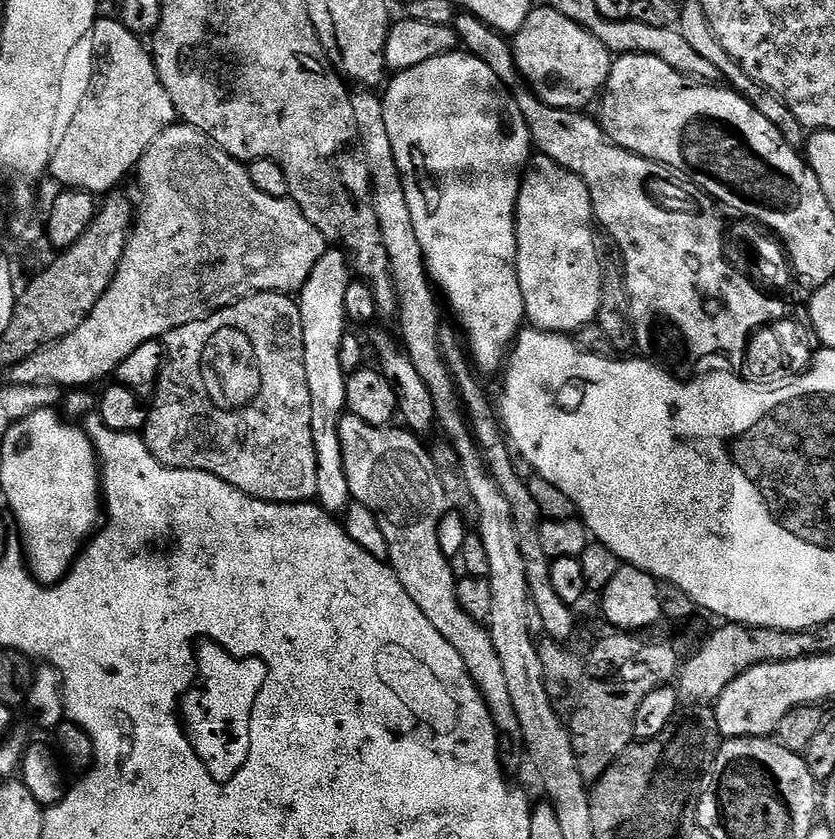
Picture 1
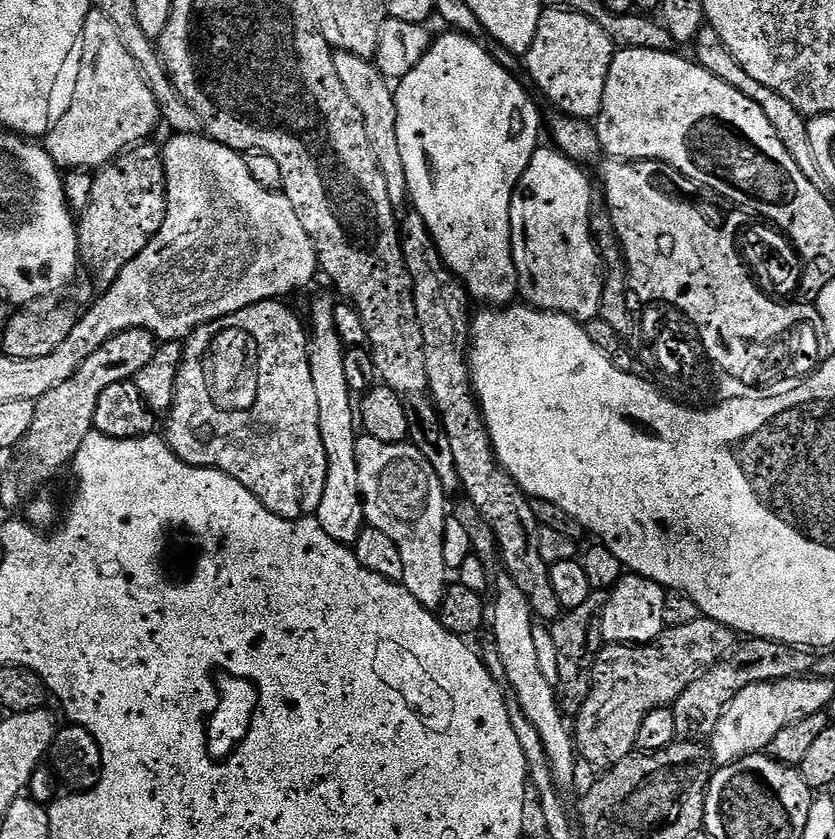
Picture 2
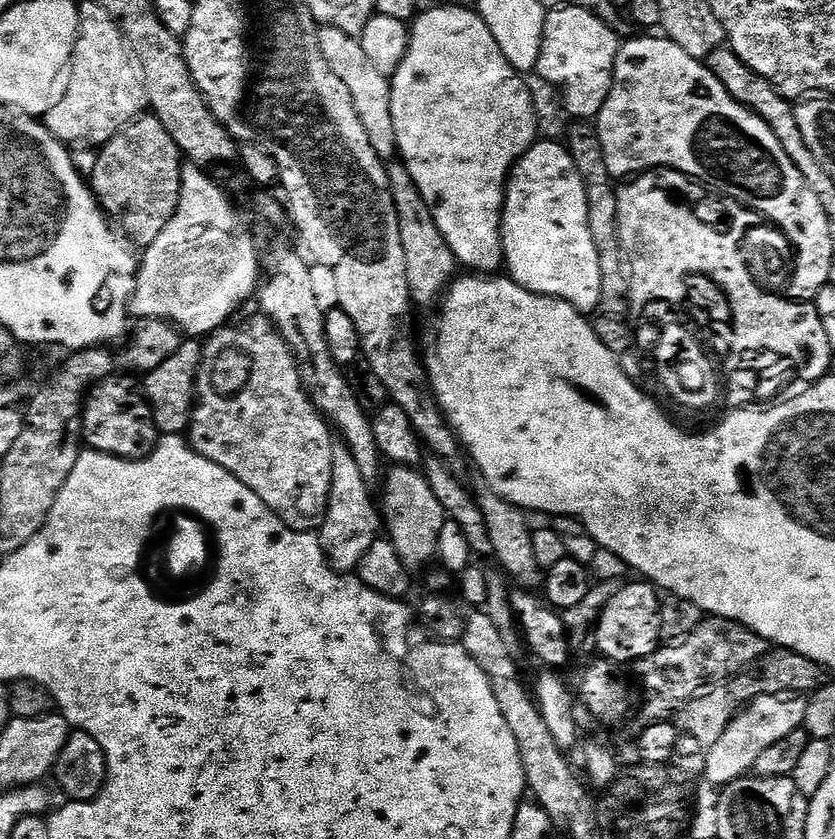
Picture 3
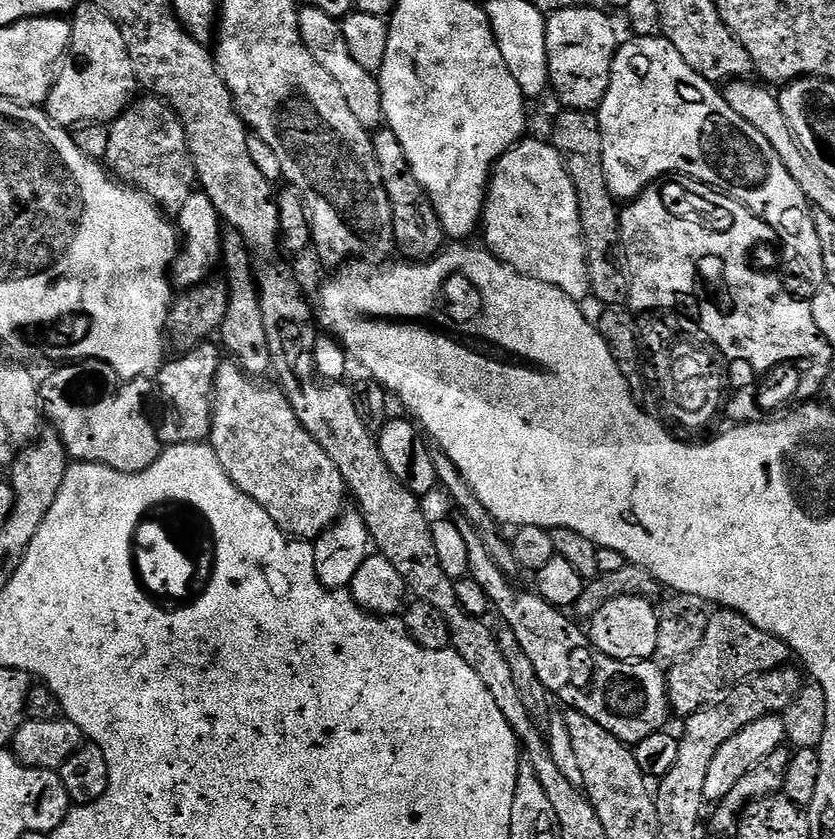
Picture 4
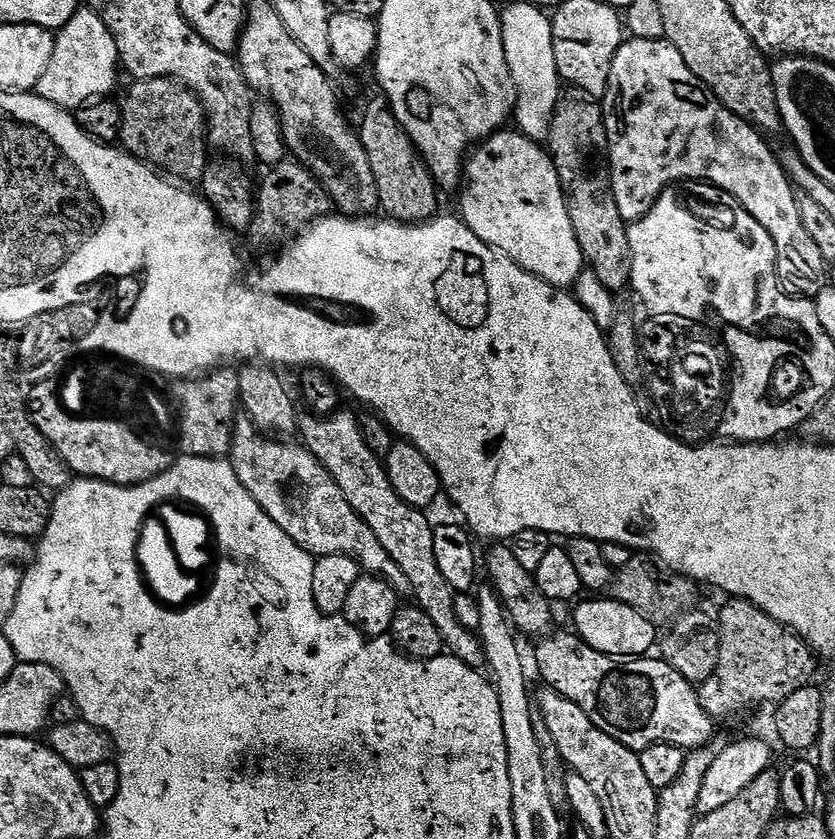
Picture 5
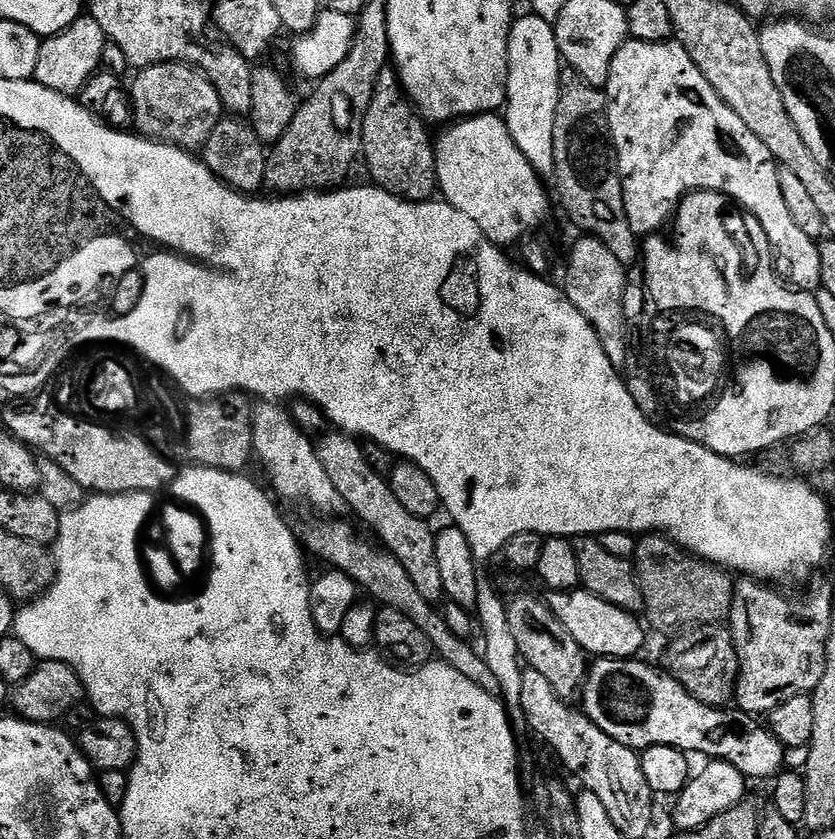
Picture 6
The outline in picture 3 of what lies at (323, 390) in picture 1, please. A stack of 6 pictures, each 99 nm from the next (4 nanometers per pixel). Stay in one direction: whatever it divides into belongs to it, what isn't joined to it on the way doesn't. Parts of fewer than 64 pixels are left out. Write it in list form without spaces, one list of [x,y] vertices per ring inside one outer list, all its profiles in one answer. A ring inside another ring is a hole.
[[[333,447],[332,450],[332,481],[328,506],[324,510],[318,524],[320,545],[326,554],[328,564],[335,572],[352,574],[357,571],[363,555],[370,550],[382,532],[382,516],[377,505],[372,504],[372,496],[368,493],[369,483],[358,470],[358,464],[348,448]]]

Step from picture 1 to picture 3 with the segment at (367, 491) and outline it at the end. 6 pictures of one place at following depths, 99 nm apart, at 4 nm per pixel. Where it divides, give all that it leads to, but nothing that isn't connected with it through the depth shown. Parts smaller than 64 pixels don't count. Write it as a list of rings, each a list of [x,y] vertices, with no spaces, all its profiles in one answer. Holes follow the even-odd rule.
[[[396,466],[391,470],[393,472],[384,484],[384,501],[378,504],[387,539],[396,548],[405,569],[427,569],[427,564],[437,559],[438,534],[442,534],[446,519],[444,511],[438,498],[434,498],[434,490],[430,490],[428,477],[423,471],[412,466]]]

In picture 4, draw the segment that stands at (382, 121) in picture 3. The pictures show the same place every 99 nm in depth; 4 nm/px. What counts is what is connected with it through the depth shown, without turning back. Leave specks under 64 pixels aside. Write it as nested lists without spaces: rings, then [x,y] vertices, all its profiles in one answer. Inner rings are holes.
[[[307,6],[300,8],[298,30],[302,34],[302,42],[306,50],[310,50],[310,54],[314,54],[314,62],[318,62],[318,66],[322,66],[326,74],[334,78],[334,82],[338,82],[354,118],[358,118],[358,122],[362,122],[364,128],[372,130],[384,120],[380,82],[373,73],[362,70],[362,66],[354,62],[354,57],[350,55],[350,50],[346,46],[346,38],[342,34],[340,25],[341,21],[337,17],[326,14],[326,10]]]

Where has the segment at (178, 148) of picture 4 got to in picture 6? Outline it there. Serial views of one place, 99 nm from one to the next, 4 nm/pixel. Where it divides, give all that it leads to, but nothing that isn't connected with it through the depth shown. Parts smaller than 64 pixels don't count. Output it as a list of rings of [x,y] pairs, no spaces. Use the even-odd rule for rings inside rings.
[[[155,64],[135,75],[132,84],[130,80],[130,120],[136,123],[135,131],[150,140],[199,153],[222,119],[224,104],[218,90],[191,64]]]

